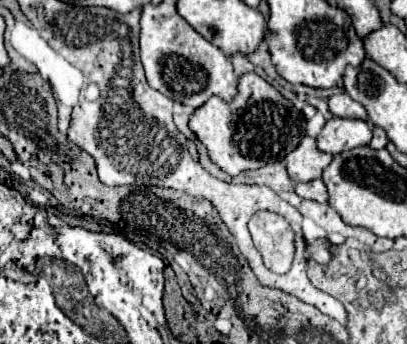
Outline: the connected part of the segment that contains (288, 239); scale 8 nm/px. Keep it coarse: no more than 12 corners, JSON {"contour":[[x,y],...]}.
{"contour":[[261,210],[249,232],[265,266],[289,272],[295,252],[289,222]]}

